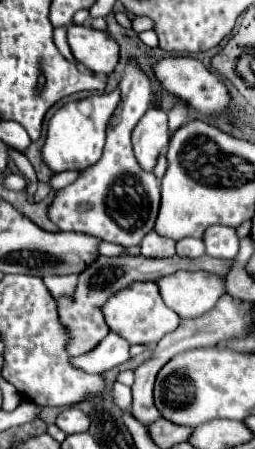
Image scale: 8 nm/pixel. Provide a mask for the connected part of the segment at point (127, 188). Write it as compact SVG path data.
M128 59L124 67L124 97L110 119L102 159L96 165L84 169L72 185L58 191L54 203L48 209L48 217L62 231L88 233L128 249L140 245L144 235L154 229L160 205L160 181L154 177L154 173L140 171L130 143L130 133L148 111L150 101L152 83L148 75L142 71L136 59Z

